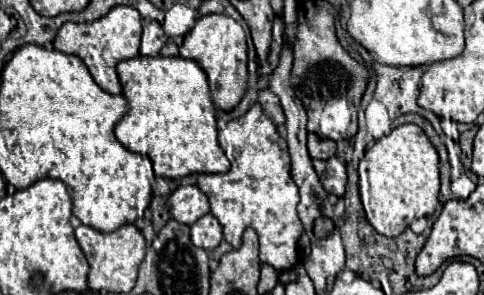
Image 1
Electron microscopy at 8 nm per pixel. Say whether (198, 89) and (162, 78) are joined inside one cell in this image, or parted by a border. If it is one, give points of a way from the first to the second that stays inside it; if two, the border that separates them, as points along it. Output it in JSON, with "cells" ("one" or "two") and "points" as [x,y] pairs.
{"cells":"one","points":[[181,86]]}

